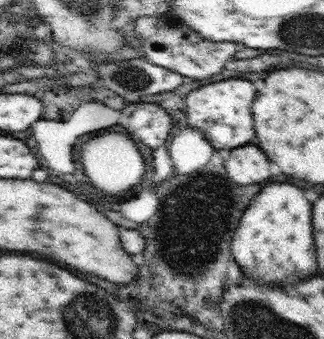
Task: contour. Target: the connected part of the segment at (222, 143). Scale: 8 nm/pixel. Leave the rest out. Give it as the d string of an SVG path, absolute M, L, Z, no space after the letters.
M226 79L204 85L200 89L190 91L185 97L188 108L187 122L190 127L200 129L204 133L214 150L242 147L256 135L252 109L250 109L254 97L256 89L246 79Z

